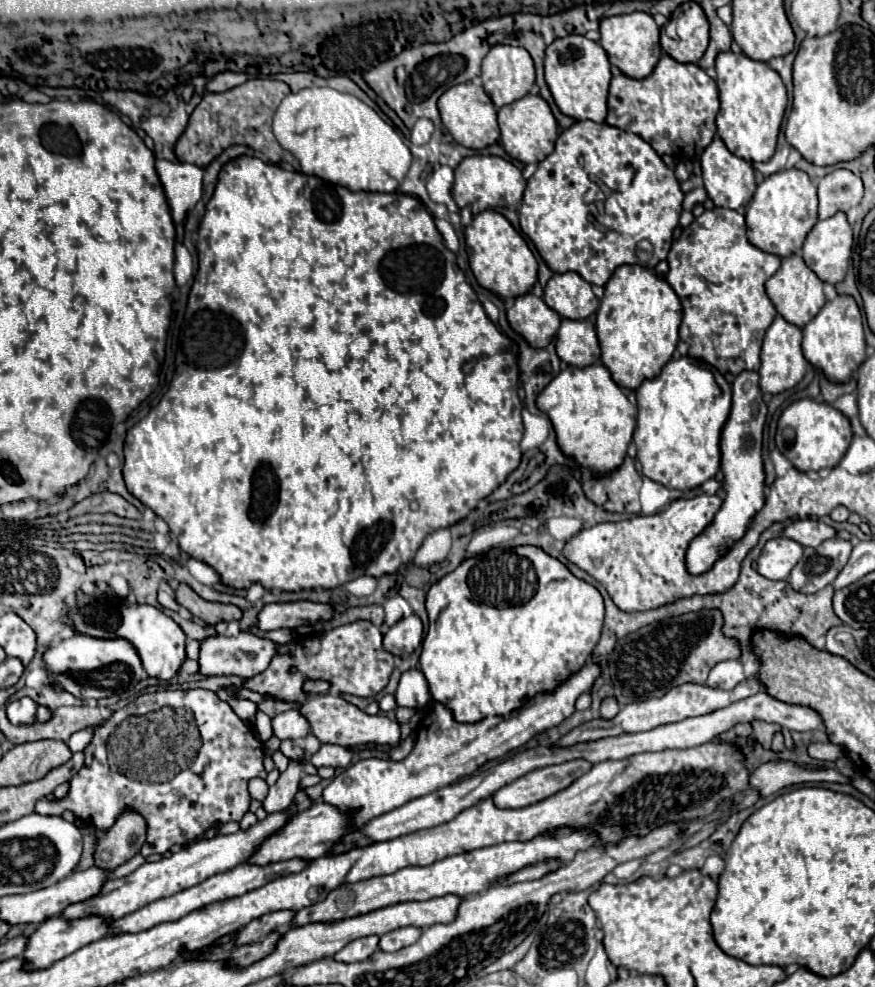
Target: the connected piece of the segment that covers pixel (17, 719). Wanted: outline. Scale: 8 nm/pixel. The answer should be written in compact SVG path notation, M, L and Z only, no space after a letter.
M23 697L7 705L7 717L13 725L27 725L35 721L35 709L37 709L37 703L31 701L29 697Z

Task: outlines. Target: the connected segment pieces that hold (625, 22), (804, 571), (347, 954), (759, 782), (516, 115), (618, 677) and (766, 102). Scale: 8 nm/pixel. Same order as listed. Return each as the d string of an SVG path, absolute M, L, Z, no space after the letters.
M635 11L629 15L615 15L601 21L601 47L607 51L611 65L633 79L645 79L655 69L663 55L659 45L659 27L649 13Z
M843 539L825 541L817 549L805 547L801 561L789 575L789 583L793 589L801 589L801 593L817 593L817 589L835 581L837 573L849 561L851 549L851 543Z
M375 935L363 937L363 939L355 939L355 941L347 943L341 951L337 951L333 955L333 959L335 961L345 961L345 963L365 961L369 955L373 955L377 951L377 943L379 943L379 937L375 937Z
M773 761L761 765L757 771L751 773L751 787L761 791L761 797L773 795L791 785L805 785L805 783L847 783L849 779L841 775L837 769L825 767L823 771L807 771L803 765L787 763L787 761Z
M525 95L523 99L501 107L497 115L499 115L499 129L501 129L499 143L503 145L503 149L511 159L523 165L537 165L549 153L553 153L553 145L559 137L559 125L549 105L539 95Z
M705 609L629 633L617 641L609 655L609 677L613 687L629 701L645 701L663 697L669 689L683 683L703 683L713 665L739 657L735 639L723 637L721 623L723 619L717 609Z
M731 51L717 55L715 71L721 99L721 109L717 113L719 137L731 153L745 161L769 161L775 153L777 135L787 109L787 89L781 77L767 63Z

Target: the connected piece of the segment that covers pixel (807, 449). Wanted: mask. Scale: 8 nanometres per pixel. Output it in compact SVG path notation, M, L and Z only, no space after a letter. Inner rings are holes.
M799 399L791 403L777 425L775 443L779 451L793 463L799 471L819 471L819 469L833 469L841 457L845 455L849 443L853 439L849 419L827 403L817 403L813 399Z

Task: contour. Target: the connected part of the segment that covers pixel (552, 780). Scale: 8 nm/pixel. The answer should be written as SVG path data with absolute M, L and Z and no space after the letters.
M565 761L561 765L549 765L541 769L533 769L519 779L503 785L495 791L493 801L501 809L517 809L539 803L563 789L567 789L577 777L585 775L593 765L589 761Z

